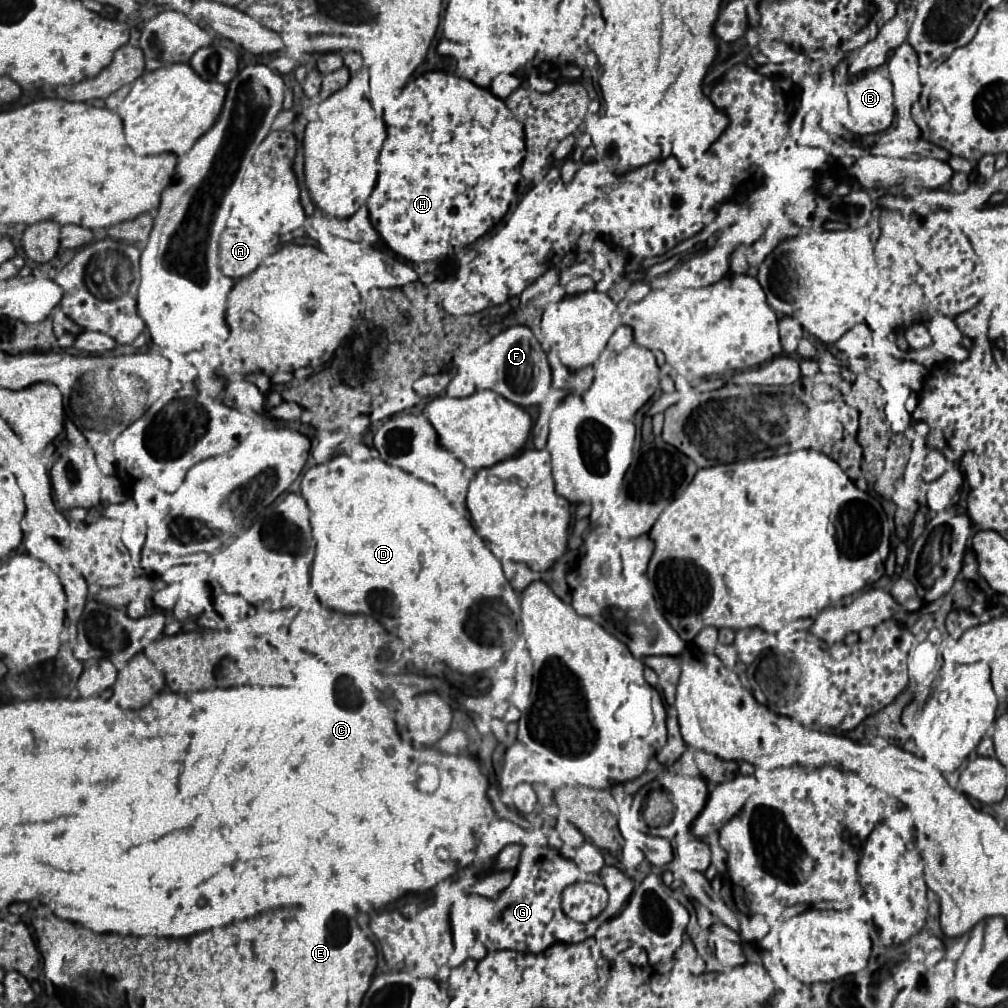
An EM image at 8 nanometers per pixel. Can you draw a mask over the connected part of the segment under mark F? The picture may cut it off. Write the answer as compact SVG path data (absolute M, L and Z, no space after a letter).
M526 325L508 327L480 349L472 351L466 357L466 371L478 389L490 389L522 407L540 405L552 387L552 367L548 363L546 351Z

